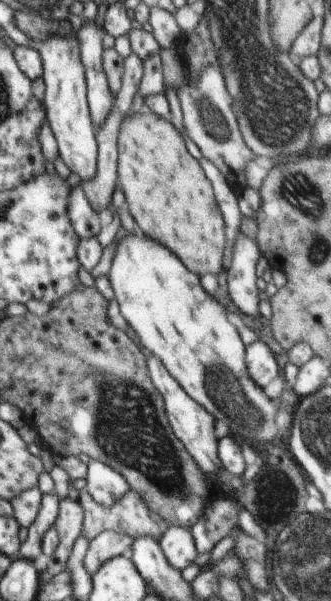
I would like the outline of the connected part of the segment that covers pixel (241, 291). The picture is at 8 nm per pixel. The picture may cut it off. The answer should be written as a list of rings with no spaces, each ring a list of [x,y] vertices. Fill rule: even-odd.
[[[238,233],[231,265],[228,268],[228,292],[233,304],[247,316],[260,318],[259,301],[263,296],[262,289],[257,286],[255,265],[262,253],[258,243]]]

